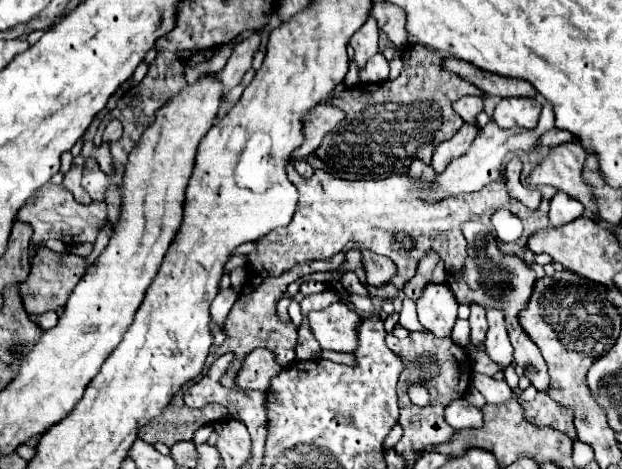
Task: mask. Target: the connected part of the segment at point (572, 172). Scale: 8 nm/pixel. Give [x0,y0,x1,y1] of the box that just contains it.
[526,142,602,222]

